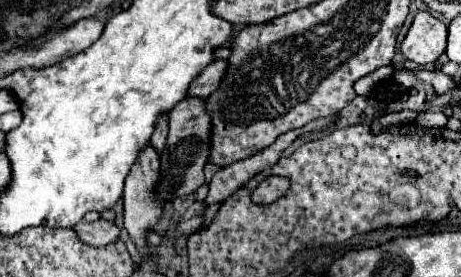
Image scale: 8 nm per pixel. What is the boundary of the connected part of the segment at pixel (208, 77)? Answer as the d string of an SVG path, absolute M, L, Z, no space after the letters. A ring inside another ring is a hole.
M216 60L214 64L208 64L190 84L192 98L206 98L210 92L214 92L222 80L222 74L226 70L226 60Z

